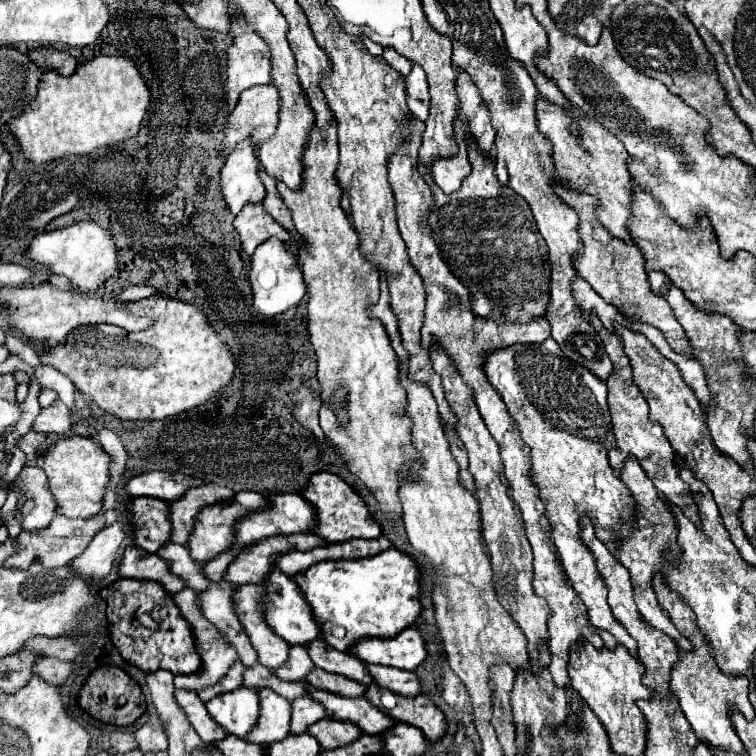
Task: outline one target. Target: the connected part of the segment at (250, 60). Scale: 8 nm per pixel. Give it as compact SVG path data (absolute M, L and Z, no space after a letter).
M251 31L233 39L227 49L227 99L225 113L229 113L239 95L255 85L267 85L271 81L271 55L267 55L267 43Z

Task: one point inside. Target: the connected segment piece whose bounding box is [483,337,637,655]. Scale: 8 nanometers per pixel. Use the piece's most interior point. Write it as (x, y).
(560, 407)

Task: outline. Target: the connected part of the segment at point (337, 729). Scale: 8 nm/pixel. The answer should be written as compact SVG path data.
M319 719L307 729L307 733L313 735L323 749L337 749L337 747L349 745L355 739L359 739L361 729L355 723L349 723L349 721Z

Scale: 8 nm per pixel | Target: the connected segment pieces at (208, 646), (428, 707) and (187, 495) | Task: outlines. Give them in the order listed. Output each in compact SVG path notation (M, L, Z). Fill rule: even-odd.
M183 589L179 593L173 595L173 601L175 605L179 607L183 619L187 619L191 631L193 631L193 637L195 637L195 649L201 657L201 671L199 673L189 673L189 675L175 675L175 687L177 689L193 689L193 691L199 691L203 687L209 687L209 685L215 685L219 683L219 679L229 671L231 663L237 661L237 655L235 655L235 649L233 647L227 647L227 641L223 639L223 635L219 635L219 631L215 631L215 627L211 627L211 623L207 623L207 619L203 619L203 615L199 615L199 609L195 607L195 591L191 589Z
M395 695L395 699L397 699L397 705L387 711L391 719L403 721L407 725L421 729L427 741L439 741L445 735L445 727L447 727L445 717L433 705L431 699L427 699L425 695L417 695L417 697Z
M199 485L187 489L179 499L167 503L169 505L169 521L171 521L171 539L173 543L187 543L191 527L195 523L197 513L211 503L221 503L231 499L231 491L221 485Z

